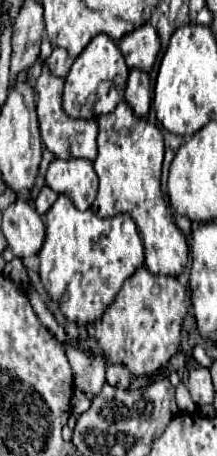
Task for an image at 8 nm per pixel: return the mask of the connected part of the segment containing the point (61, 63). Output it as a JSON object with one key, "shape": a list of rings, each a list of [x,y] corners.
{"shape":[[[55,47],[53,53],[51,53],[51,57],[47,59],[47,65],[49,65],[49,69],[51,69],[53,75],[57,75],[57,77],[65,77],[65,75],[69,73],[73,61],[75,61],[75,59],[73,59],[67,51],[63,51],[61,47]]]}

